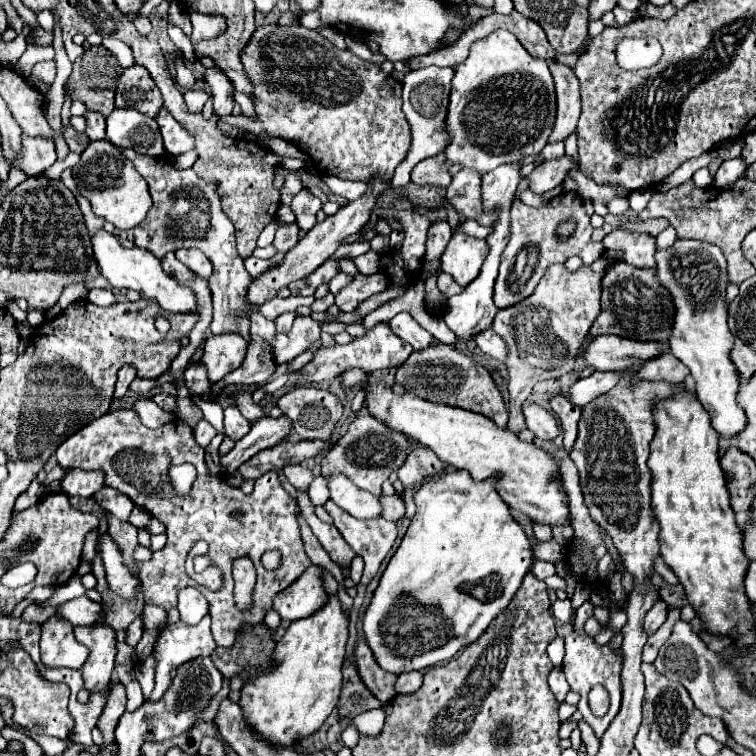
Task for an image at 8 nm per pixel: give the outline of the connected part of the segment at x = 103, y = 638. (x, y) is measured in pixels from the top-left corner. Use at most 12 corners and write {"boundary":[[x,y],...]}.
{"boundary":[[107,624],[77,626],[89,648],[81,668],[85,688],[109,688],[115,668],[115,632]]}

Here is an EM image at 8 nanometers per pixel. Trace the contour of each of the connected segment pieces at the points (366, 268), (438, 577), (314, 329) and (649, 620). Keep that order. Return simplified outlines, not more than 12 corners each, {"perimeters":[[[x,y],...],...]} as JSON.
{"perimeters":[[[369,250],[357,256],[355,268],[361,274],[375,274],[379,254]],[[493,488],[415,492],[363,632],[391,674],[451,660],[531,570]],[[297,316],[289,334],[269,342],[277,366],[291,362],[321,336],[319,322]],[[657,600],[645,616],[643,630],[647,634],[657,628],[667,618],[667,604]]]}

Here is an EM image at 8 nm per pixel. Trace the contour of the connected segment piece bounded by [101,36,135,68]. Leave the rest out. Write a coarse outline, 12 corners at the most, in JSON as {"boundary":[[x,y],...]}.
{"boundary":[[105,36],[101,45],[117,58],[119,66],[135,64],[125,42]]}

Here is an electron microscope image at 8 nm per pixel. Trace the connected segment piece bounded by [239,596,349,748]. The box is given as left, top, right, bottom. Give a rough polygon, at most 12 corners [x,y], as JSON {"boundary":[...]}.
{"boundary":[[339,598],[289,624],[271,670],[243,684],[243,720],[293,748],[339,700]]}

